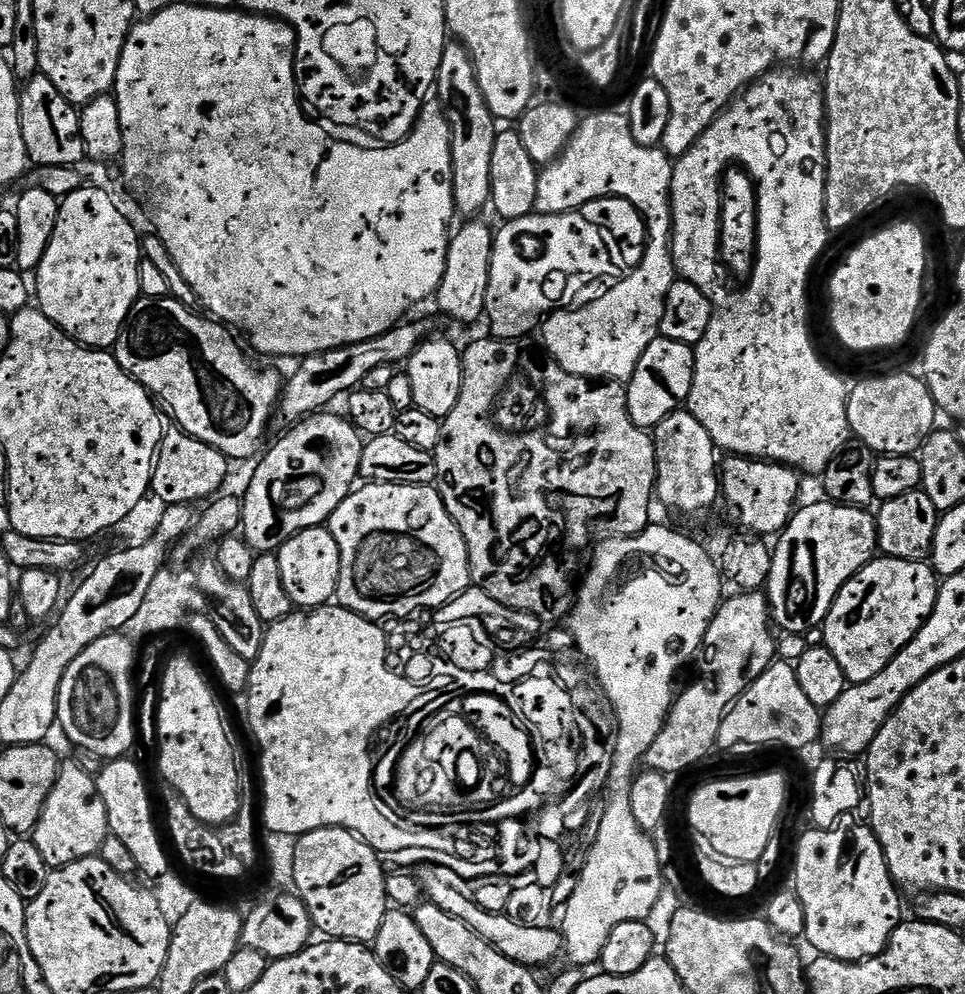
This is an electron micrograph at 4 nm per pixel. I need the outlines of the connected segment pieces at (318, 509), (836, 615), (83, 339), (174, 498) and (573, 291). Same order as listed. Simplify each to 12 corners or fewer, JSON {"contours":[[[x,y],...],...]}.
{"contours":[[[321,410],[263,453],[242,535],[275,553],[327,525],[366,440]],[[881,555],[842,586],[823,647],[848,683],[882,674],[939,593],[923,560]],[[115,198],[60,200],[35,303],[71,340],[115,349],[141,237]],[[165,431],[152,470],[161,505],[207,501],[230,461],[214,446]],[[575,212],[495,229],[484,316],[524,340],[607,278]]]}

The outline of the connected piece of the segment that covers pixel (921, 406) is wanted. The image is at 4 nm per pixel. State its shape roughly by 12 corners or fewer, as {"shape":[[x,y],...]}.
{"shape":[[919,375],[851,385],[851,435],[874,454],[911,456],[937,431]]}

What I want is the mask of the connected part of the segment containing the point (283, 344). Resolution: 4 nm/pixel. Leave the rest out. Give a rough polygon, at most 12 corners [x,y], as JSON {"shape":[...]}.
{"shape":[[284,20],[133,23],[124,180],[262,355],[446,274],[439,99],[388,152],[292,101]]}

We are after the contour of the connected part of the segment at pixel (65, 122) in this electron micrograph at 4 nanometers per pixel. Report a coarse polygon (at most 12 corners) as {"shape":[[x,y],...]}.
{"shape":[[50,78],[20,88],[29,161],[85,163],[80,113]]}

